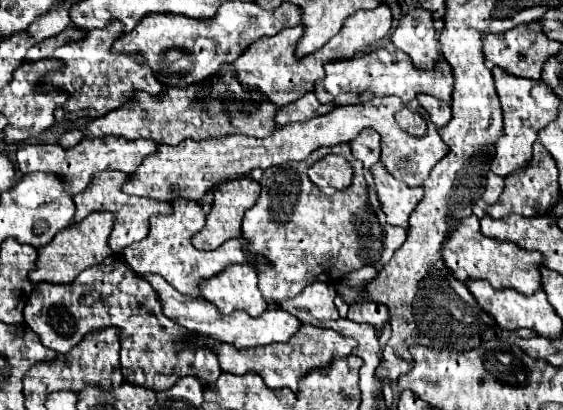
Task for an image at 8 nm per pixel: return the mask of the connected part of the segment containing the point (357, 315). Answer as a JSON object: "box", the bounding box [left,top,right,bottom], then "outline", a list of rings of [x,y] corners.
{"box":[348,299,388,329],"outline":[[[364,299],[350,305],[348,319],[356,323],[370,323],[370,325],[376,325],[376,329],[382,329],[382,325],[388,321],[388,307]]]}

